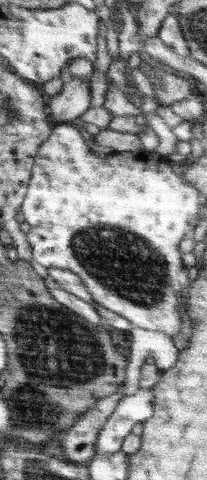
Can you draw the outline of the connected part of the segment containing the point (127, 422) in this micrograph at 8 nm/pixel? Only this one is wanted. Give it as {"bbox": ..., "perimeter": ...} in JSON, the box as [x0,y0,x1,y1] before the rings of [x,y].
{"bbox":[96,388,154,457],"perimeter":[[[140,388],[133,395],[124,397],[108,417],[101,433],[98,433],[96,454],[105,457],[106,454],[121,450],[123,439],[131,434],[136,423],[146,421],[154,413],[154,391]]]}

